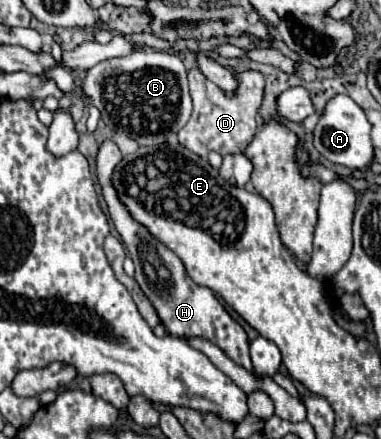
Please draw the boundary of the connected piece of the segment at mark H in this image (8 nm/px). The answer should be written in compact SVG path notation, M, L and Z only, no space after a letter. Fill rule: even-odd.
M105 141L97 155L97 177L103 187L103 197L109 205L115 227L117 227L117 231L135 263L135 281L139 283L141 291L151 301L153 309L157 311L161 323L165 325L167 335L173 335L179 339L205 337L207 341L215 343L221 351L225 351L225 355L229 359L233 359L237 365L253 371L251 357L249 357L249 339L247 339L245 329L237 321L231 319L231 315L225 311L225 307L221 305L221 301L215 297L215 293L211 289L199 287L199 285L195 285L195 289L193 289L191 279L187 277L181 259L171 249L167 249L161 241L151 237L143 225L133 221L129 211L125 209L125 205L117 199L117 191L111 185L111 175L113 175L113 167L121 161L121 157L123 155L121 155L119 147L113 141Z

